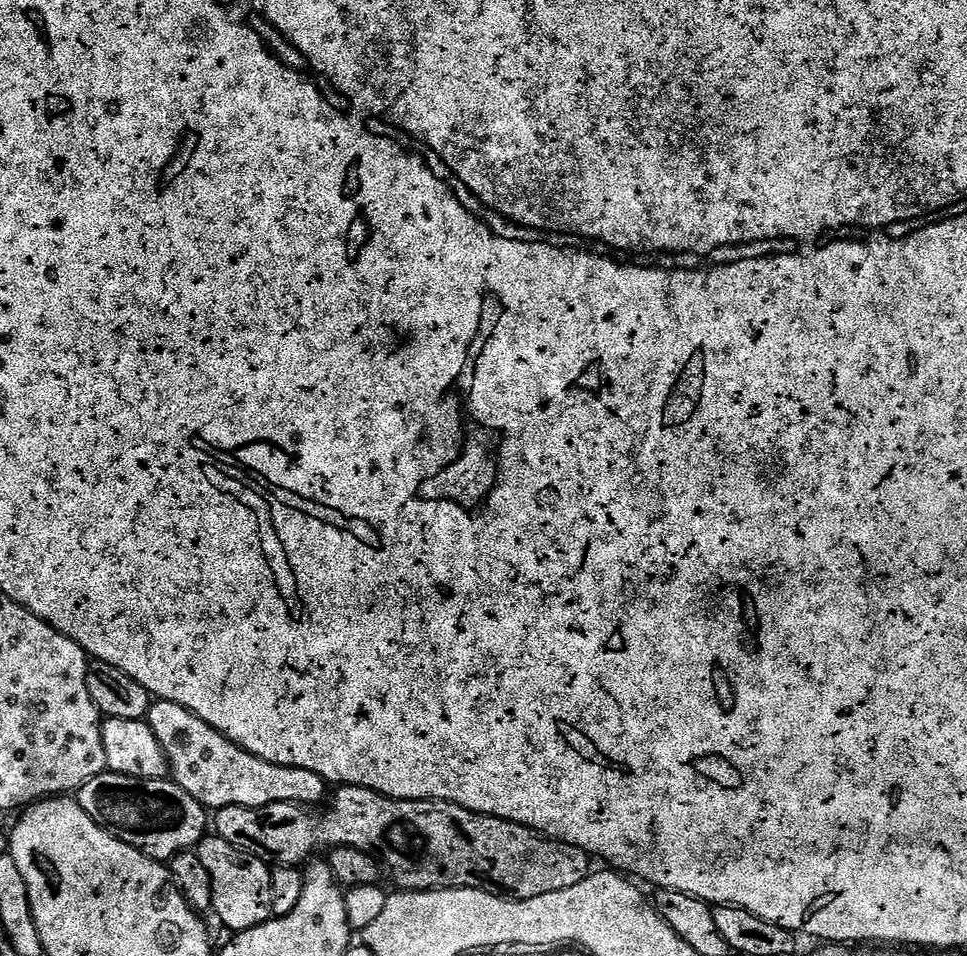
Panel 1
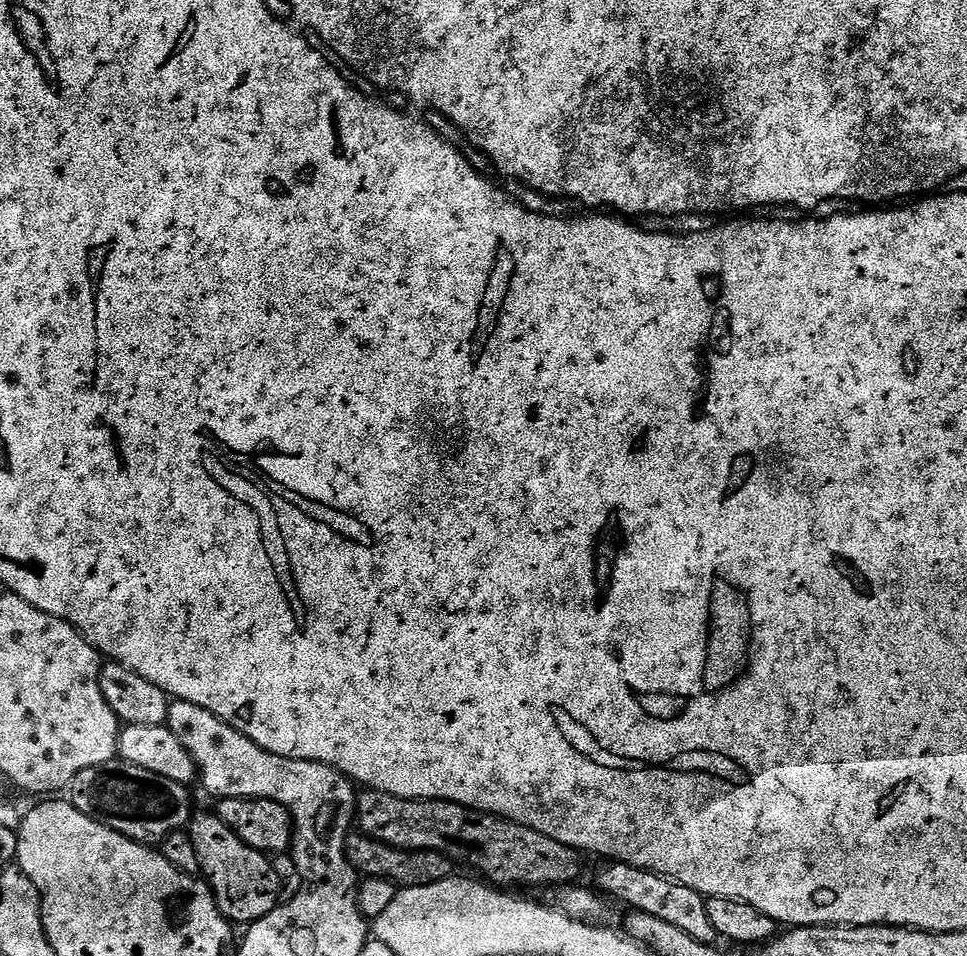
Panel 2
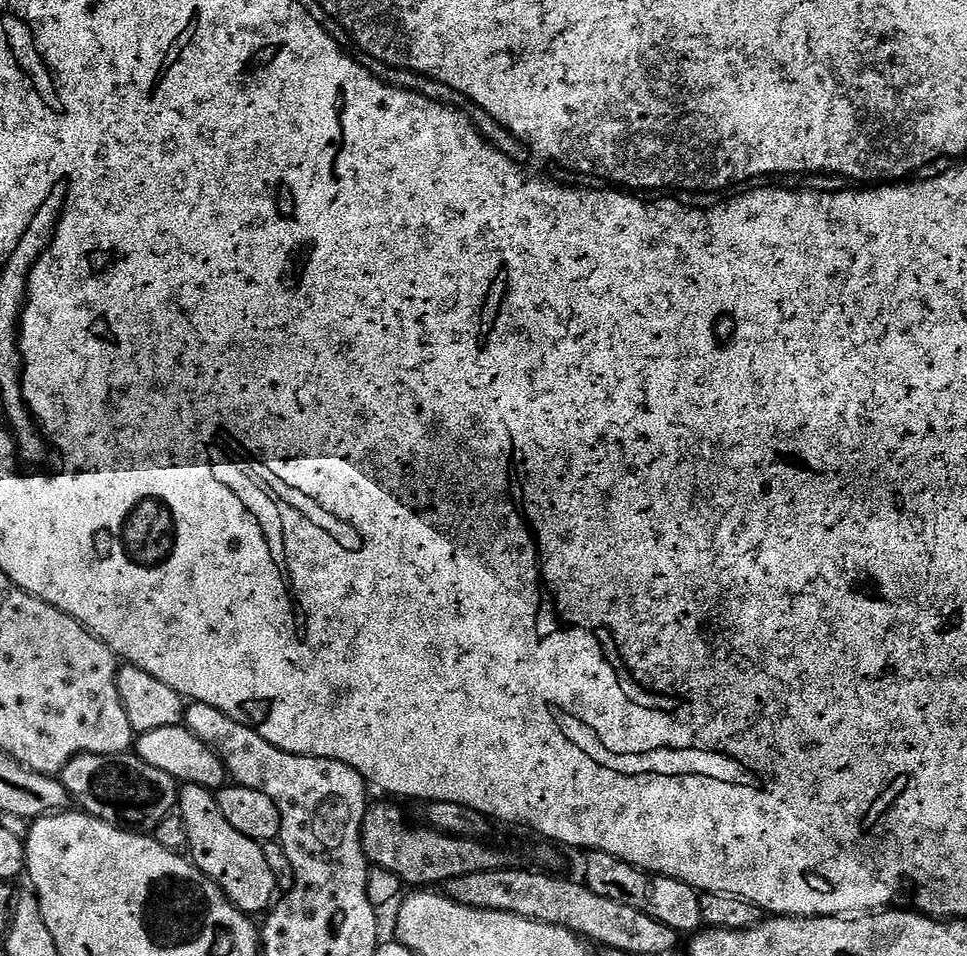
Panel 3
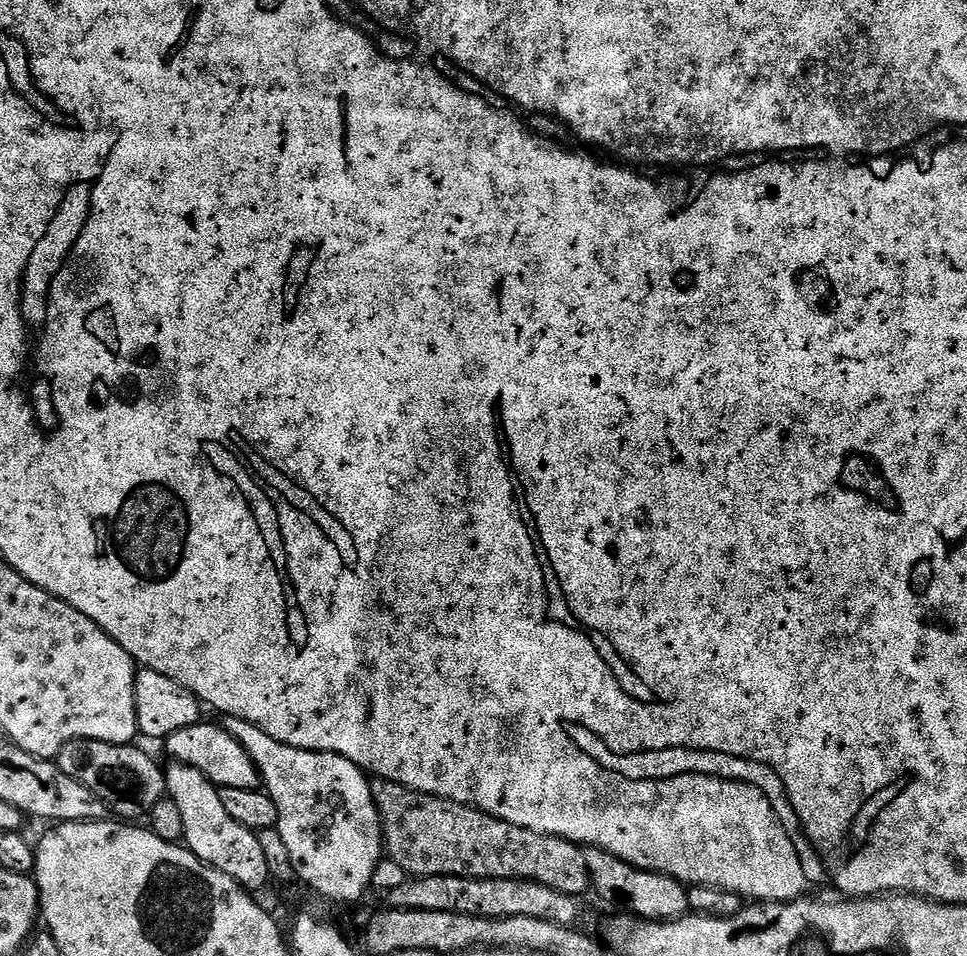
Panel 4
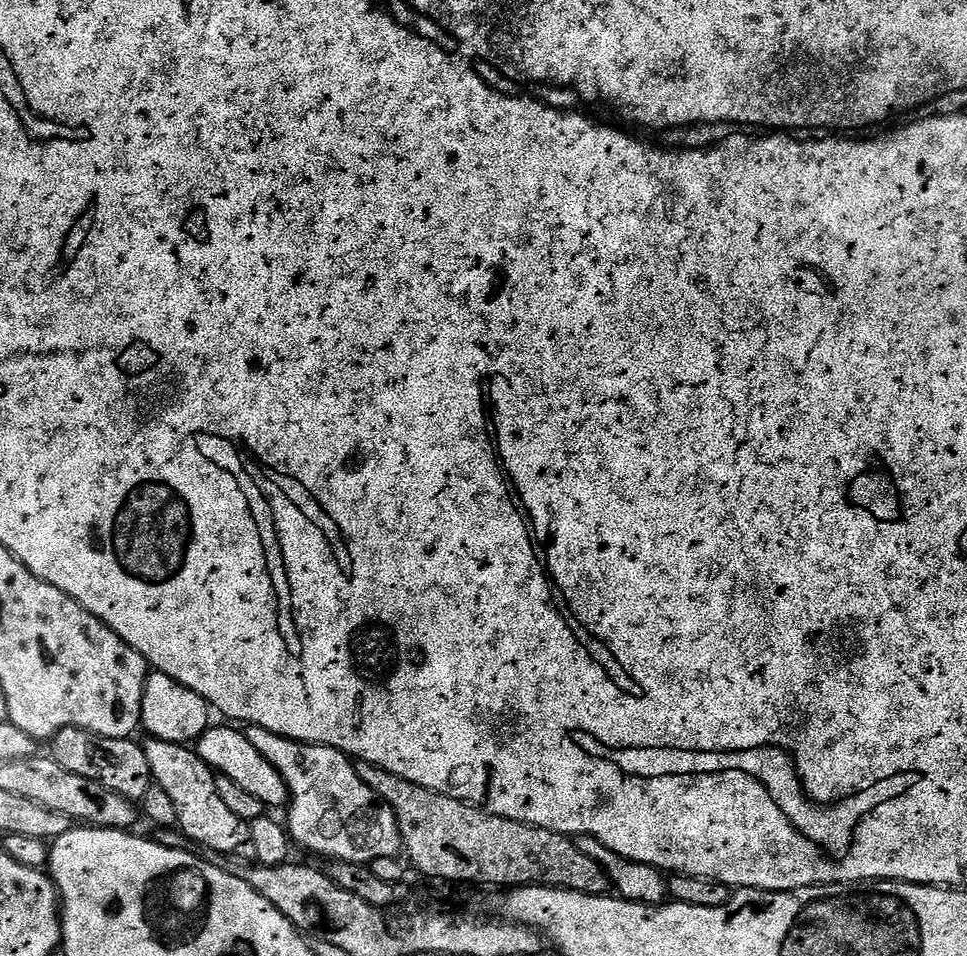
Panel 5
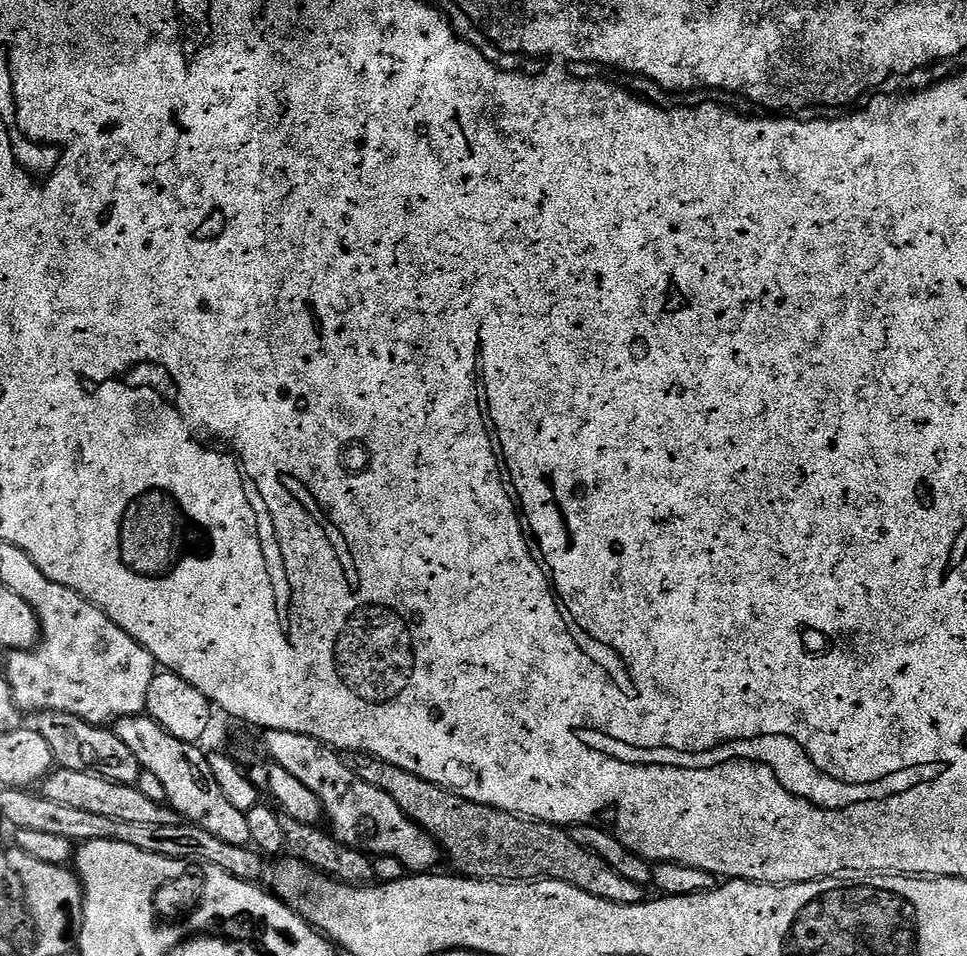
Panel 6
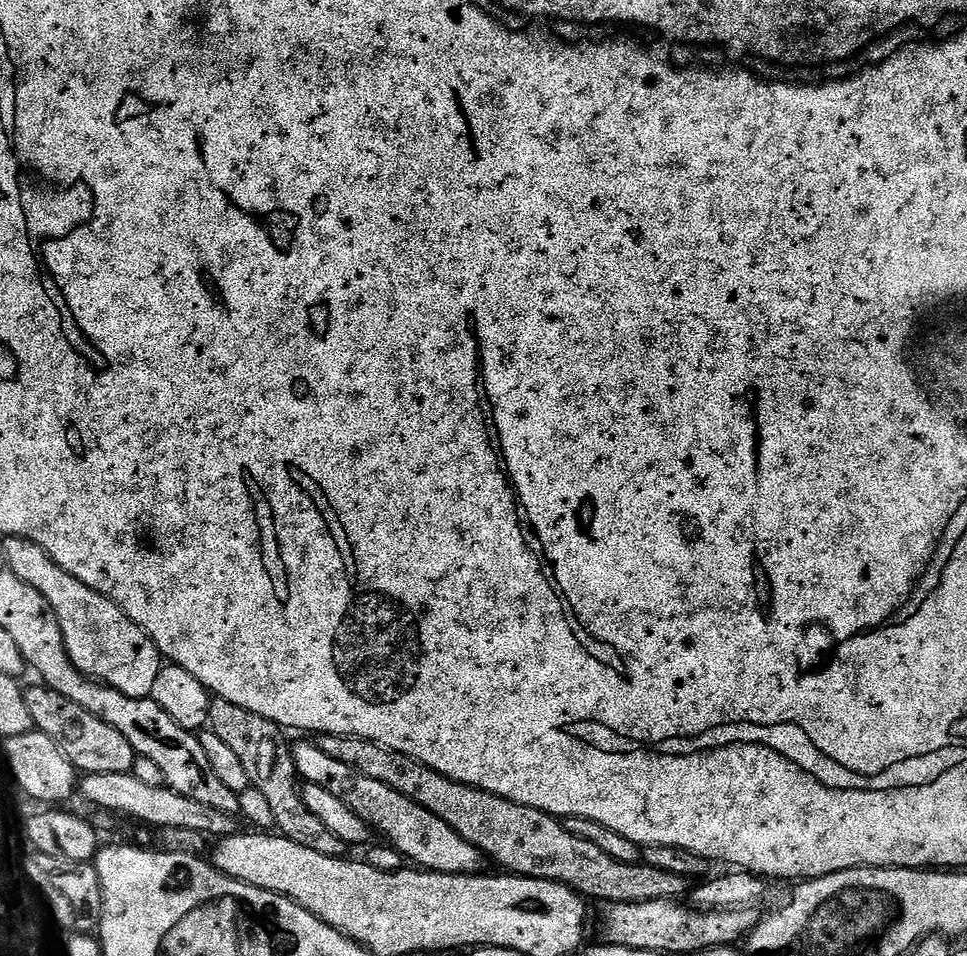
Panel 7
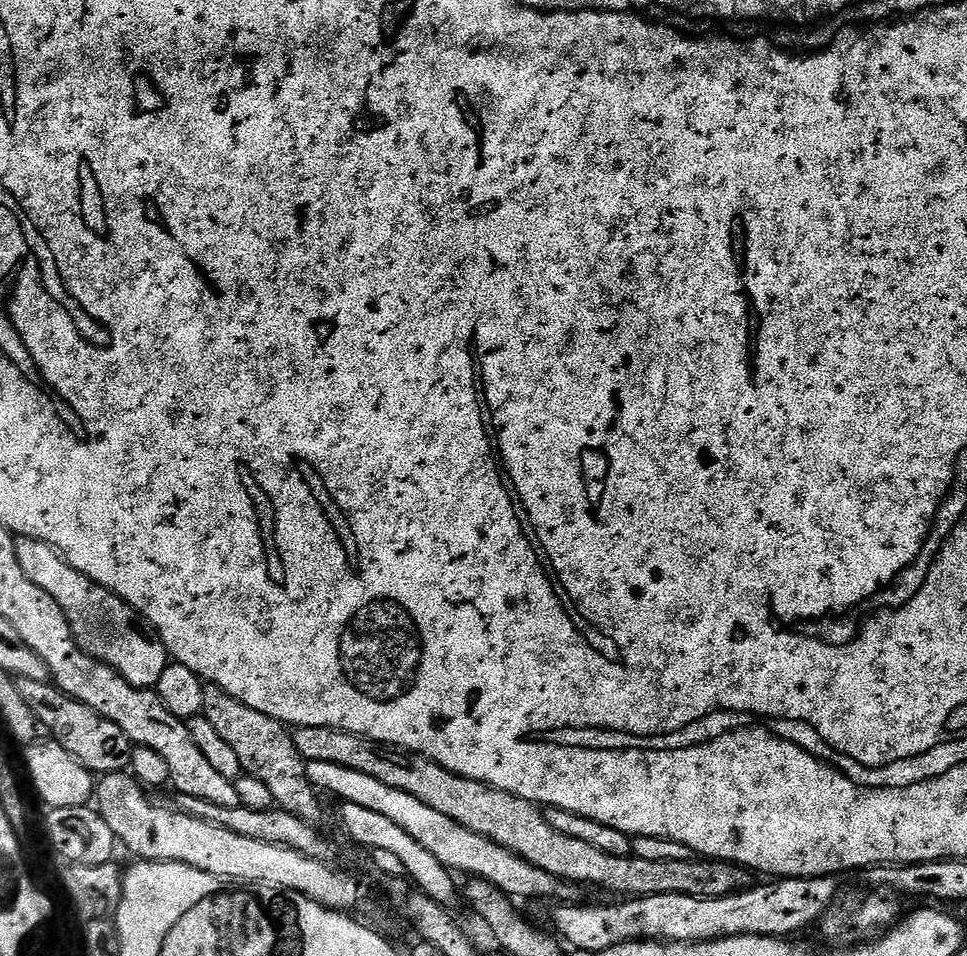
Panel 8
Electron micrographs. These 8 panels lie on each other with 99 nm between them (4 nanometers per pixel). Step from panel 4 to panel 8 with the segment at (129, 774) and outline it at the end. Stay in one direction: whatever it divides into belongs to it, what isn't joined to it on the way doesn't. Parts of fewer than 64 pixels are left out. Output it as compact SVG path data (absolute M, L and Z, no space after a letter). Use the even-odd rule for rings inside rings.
M19 678L16 680L18 694L34 710L34 714L40 719L41 729L51 739L58 741L62 750L74 754L82 766L86 766L94 774L107 774L110 772L123 772L132 763L132 739L122 730L122 726L114 726L110 718L102 718L90 706L78 702L67 696L55 686L39 684L30 678Z

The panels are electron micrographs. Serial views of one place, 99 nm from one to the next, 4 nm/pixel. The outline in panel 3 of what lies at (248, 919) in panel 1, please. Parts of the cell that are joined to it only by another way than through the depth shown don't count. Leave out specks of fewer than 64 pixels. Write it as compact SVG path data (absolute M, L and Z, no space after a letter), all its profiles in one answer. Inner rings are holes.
M185 784L180 788L178 814L186 822L186 831L190 842L188 852L190 859L206 880L213 880L222 890L222 894L239 912L267 913L273 907L278 889L274 874L266 863L264 845L246 838L246 834L234 830L226 822L222 810L218 810L216 792L210 788Z

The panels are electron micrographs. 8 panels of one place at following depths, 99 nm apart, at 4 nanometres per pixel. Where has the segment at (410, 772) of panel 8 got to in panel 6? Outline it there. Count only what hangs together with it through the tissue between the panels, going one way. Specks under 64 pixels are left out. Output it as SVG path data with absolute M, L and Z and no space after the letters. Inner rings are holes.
M361 755L359 757L358 771L361 778L378 786L416 824L421 824L429 834L435 838L436 843L446 853L446 860L453 864L455 871L462 876L471 876L474 880L561 880L570 886L578 886L578 890L586 890L598 898L606 898L610 902L619 904L643 904L646 899L645 885L632 882L614 866L610 866L598 854L578 846L572 840L571 831L554 824L541 824L537 821L516 816L512 812L503 812L478 802L470 802L458 793L439 784L431 784L418 774L410 774L410 770L402 770L385 760L378 760L375 756Z

